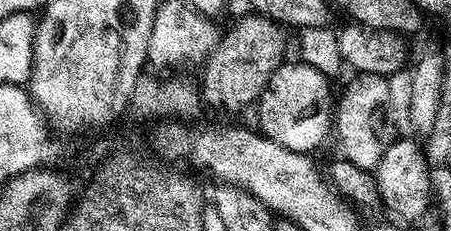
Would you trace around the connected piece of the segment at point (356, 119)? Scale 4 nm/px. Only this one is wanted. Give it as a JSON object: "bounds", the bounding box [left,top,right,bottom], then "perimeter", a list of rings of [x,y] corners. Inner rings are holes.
{"bounds":[334,72,390,170],"perimeter":[[[369,72],[357,73],[353,77],[342,98],[335,101],[334,136],[340,139],[343,159],[356,167],[374,170],[390,143],[390,136],[384,133],[384,112],[386,116],[390,104],[389,82],[387,77]]]}

